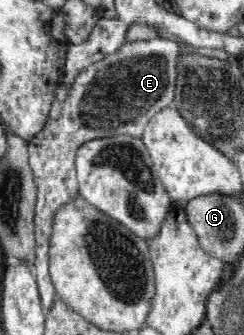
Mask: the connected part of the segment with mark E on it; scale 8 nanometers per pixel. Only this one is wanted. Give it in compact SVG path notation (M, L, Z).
M157 37L148 41L132 41L118 48L113 54L103 57L89 64L83 72L79 72L73 80L73 90L68 92L67 100L63 102L61 118L47 118L44 126L35 134L33 140L28 141L28 163L32 170L37 198L34 212L34 236L35 256L33 257L32 274L36 280L41 302L45 312L51 308L51 302L57 297L55 287L49 276L49 240L52 238L51 218L55 216L55 210L72 197L80 196L75 168L75 152L83 140L91 140L91 136L115 136L115 132L127 132L129 136L143 136L143 128L147 126L147 120L155 116L161 108L172 105L175 96L175 84L178 76L178 58L182 55L183 46L175 40L161 39Z

